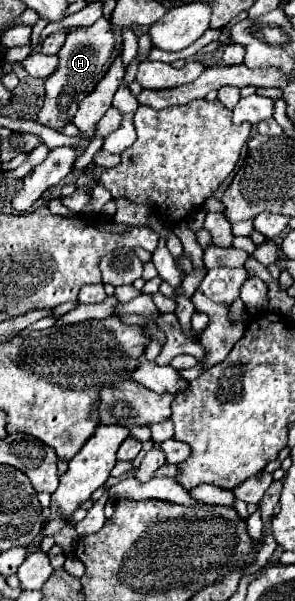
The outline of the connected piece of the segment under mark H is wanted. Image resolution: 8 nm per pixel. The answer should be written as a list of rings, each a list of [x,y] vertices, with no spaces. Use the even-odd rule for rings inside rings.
[[[105,17],[97,19],[91,27],[77,27],[67,35],[65,45],[57,53],[59,67],[55,69],[55,73],[51,73],[45,79],[45,103],[39,111],[41,125],[47,125],[59,131],[63,125],[67,125],[73,119],[77,111],[77,103],[73,101],[81,97],[85,91],[89,91],[93,81],[99,81],[105,75],[107,71],[105,67],[109,65],[113,49],[115,49],[115,35],[113,35],[111,23]]]

